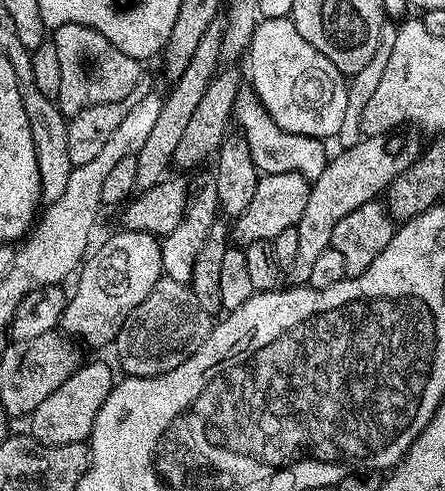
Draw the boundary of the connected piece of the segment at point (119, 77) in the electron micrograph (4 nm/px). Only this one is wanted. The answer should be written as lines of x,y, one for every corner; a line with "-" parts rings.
81,24
56,26
53,30
53,41
61,67
61,92
57,101
62,114
70,116
97,104
125,100
125,96
133,92
141,77
140,59
125,56
125,52
121,52
117,44
105,40
105,36
101,36
101,32
93,28

